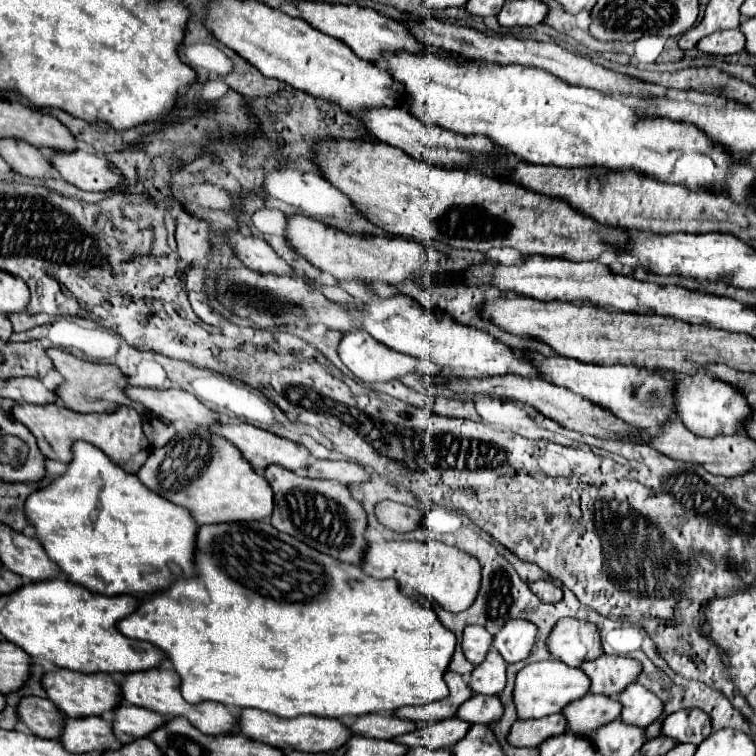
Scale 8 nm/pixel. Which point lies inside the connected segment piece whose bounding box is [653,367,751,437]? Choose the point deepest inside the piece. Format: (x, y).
(707, 407)

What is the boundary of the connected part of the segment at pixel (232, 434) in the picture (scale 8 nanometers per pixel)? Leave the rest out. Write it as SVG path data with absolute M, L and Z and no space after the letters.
M223 421L223 423L213 425L213 431L215 431L217 435L229 439L233 445L237 445L239 451L245 453L245 459L253 465L255 471L263 471L263 469L267 469L269 465L281 465L281 467L285 467L285 469L289 469L289 471L299 471L299 473L301 473L301 471L305 471L307 465L309 465L309 457L311 457L311 455L309 455L309 451L307 451L303 445L293 443L293 441L287 441L287 439L283 439L283 437L277 437L277 435L269 433L269 431L257 429L257 427L249 425L249 423L237 423L237 425L233 425L233 423L225 423L225 421Z

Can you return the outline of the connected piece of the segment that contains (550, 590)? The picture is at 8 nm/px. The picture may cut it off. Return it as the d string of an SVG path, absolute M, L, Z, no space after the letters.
M539 579L539 581L531 581L529 589L543 601L543 603L557 603L563 597L563 591L559 585L555 585L549 579Z

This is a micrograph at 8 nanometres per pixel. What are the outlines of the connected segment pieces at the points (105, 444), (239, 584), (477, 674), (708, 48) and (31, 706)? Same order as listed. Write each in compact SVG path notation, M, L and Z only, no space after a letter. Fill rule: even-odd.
M51 403L51 405L15 405L11 413L17 421L29 427L29 431L35 435L39 443L41 453L47 459L55 459L61 463L69 463L73 459L71 447L75 441L87 441L99 447L101 451L105 451L105 455L109 455L109 459L113 459L113 463L117 463L127 473L137 473L147 461L151 451L151 443L143 433L143 417L131 407L119 407L115 413L83 415ZM45 439L49 445L45 445Z
M267 521L201 525L199 533L197 533L195 567L199 573L197 577L177 579L171 585L171 589L143 599L141 605L137 607L137 611L133 611L133 615L121 619L117 625L123 635L127 635L131 639L149 641L169 655L175 671L181 675L181 693L189 703L215 701L215 703L223 703L223 705L231 705L231 707L239 707L239 709L253 707L253 709L261 709L261 711L269 711L269 713L279 713L279 717L315 715L315 717L349 719L349 717L359 717L359 715L367 715L367 713L395 711L405 705L427 705L431 701L439 701L449 695L443 675L453 657L457 637L453 635L453 631L449 631L441 625L441 621L437 619L437 613L431 607L425 607L425 605L417 603L415 599L407 597L399 589L397 581L375 579L375 577L363 573L361 567L341 563L339 559L323 555L323 553L311 549L309 545L293 539L291 535L275 531L275 527Z
M491 649L485 663L481 663L473 669L469 687L473 687L475 693L499 695L507 685L505 669L507 669L507 663L503 661L503 657L495 649Z
M739 29L731 31L715 31L699 41L697 49L713 55L735 55L745 49L745 35Z
M25 697L19 703L19 717L21 721L33 731L33 735L41 739L59 739L63 733L61 725L53 725L47 719L47 713L53 711L55 705L49 699L41 697Z

